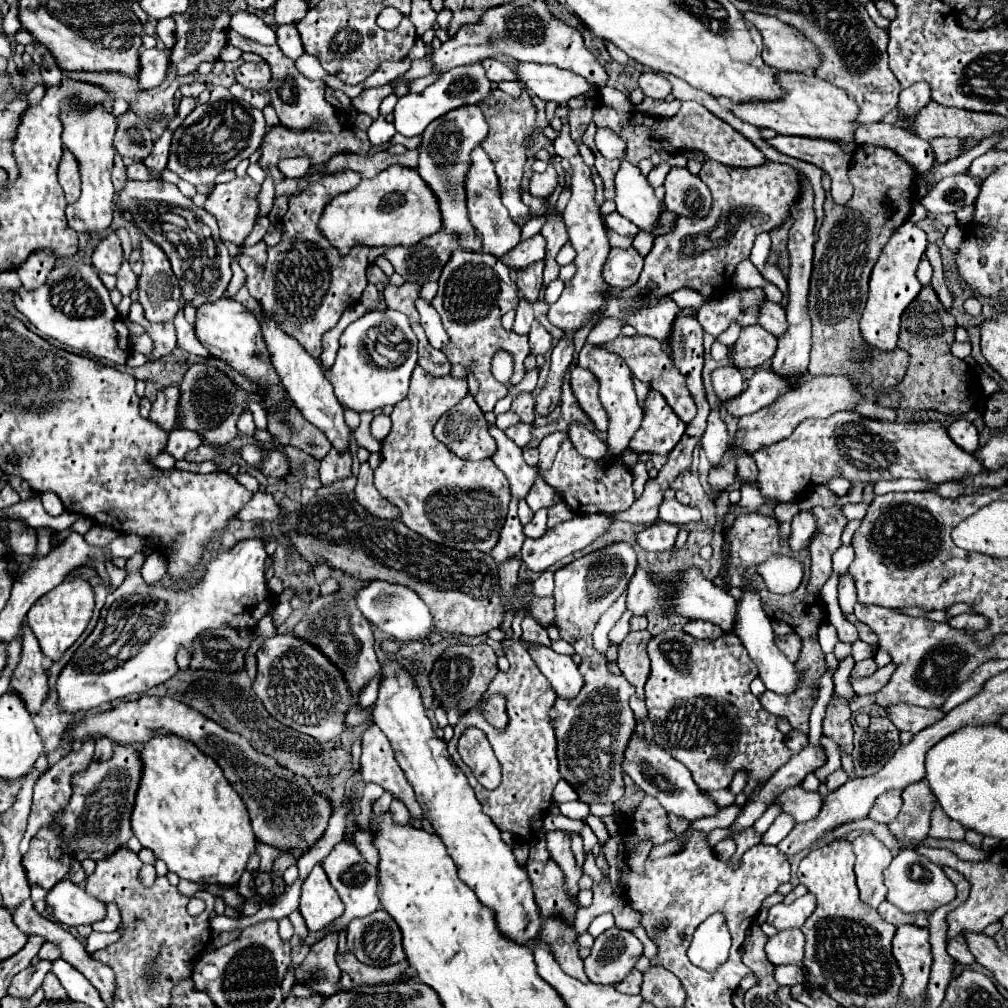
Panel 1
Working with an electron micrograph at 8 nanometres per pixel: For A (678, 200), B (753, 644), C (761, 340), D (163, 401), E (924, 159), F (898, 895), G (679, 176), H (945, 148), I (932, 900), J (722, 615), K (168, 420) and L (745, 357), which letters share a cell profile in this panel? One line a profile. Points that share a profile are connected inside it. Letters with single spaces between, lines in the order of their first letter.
A G
B
C L
D K
E
F I
H
J

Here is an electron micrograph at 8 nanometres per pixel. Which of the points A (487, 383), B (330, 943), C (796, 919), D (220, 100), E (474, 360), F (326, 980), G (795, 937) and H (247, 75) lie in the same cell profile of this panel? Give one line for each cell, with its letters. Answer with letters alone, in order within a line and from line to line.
A E
B F
C
D
G
H

